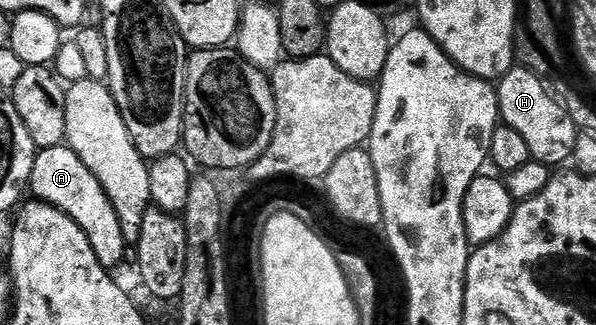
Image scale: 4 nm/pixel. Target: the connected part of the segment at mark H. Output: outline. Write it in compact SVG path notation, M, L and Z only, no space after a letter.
M515 65L497 80L499 118L509 129L514 129L529 145L532 160L544 163L550 169L559 169L570 160L577 145L580 128L569 117L566 107L551 96L544 80L529 69Z

